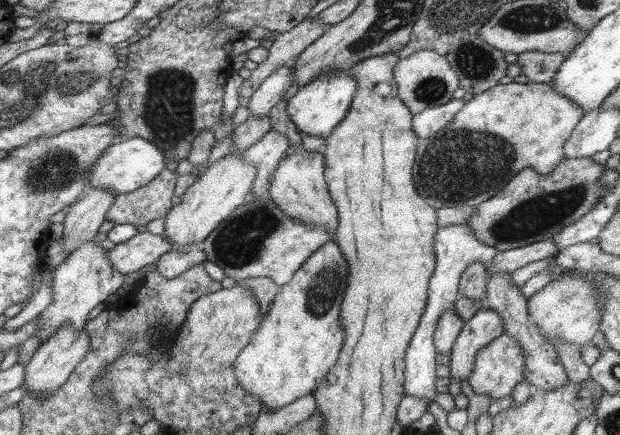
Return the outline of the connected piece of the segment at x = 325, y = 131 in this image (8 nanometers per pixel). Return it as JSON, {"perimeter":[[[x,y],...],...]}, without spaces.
{"perimeter":[[[327,70],[311,83],[299,88],[297,94],[289,99],[287,114],[299,132],[327,139],[347,117],[355,91],[357,91],[357,82],[349,76],[349,73]]]}

